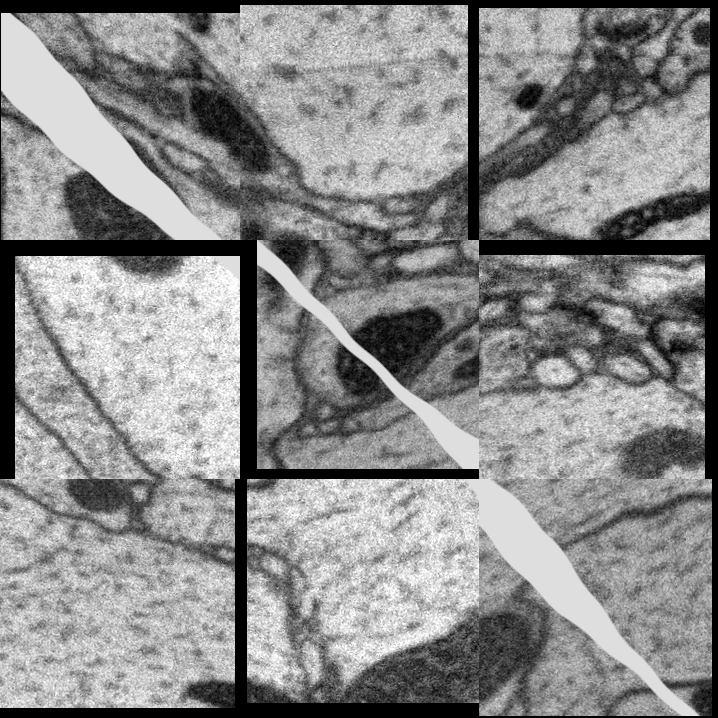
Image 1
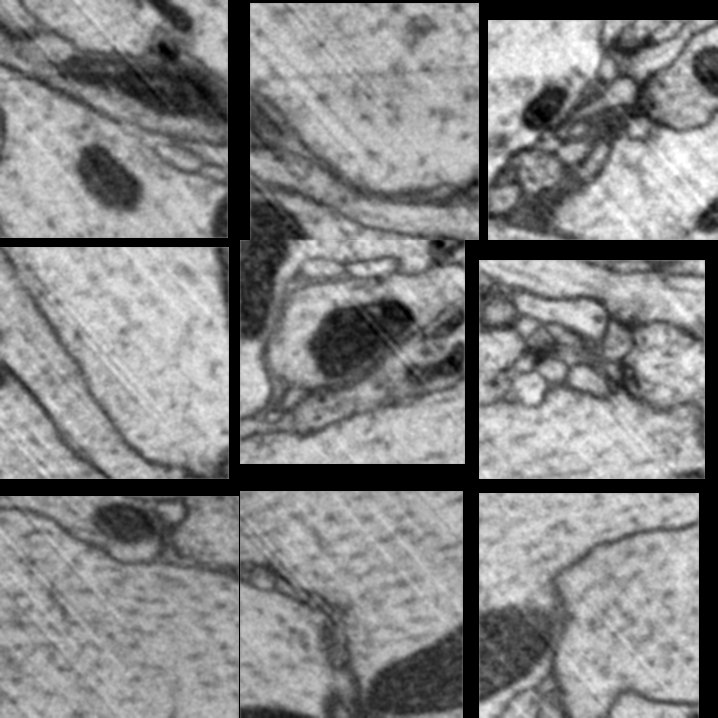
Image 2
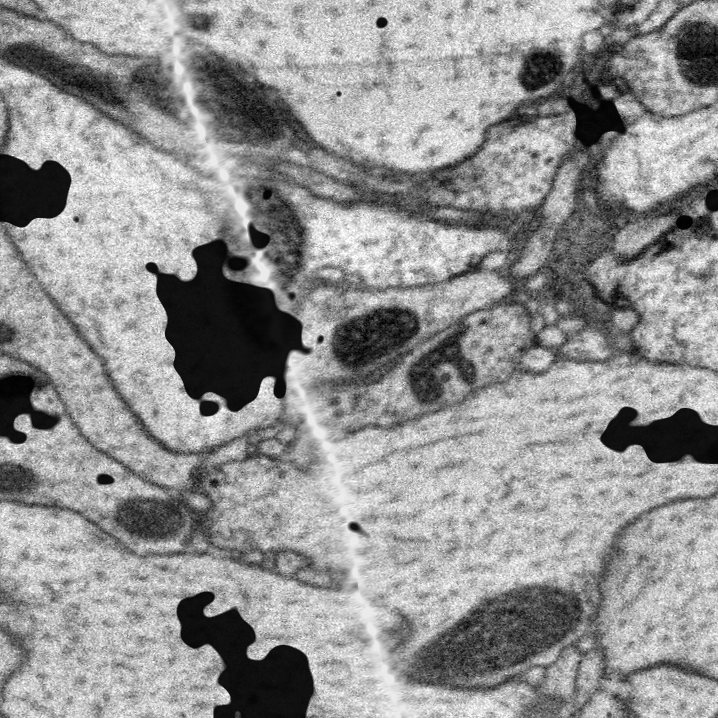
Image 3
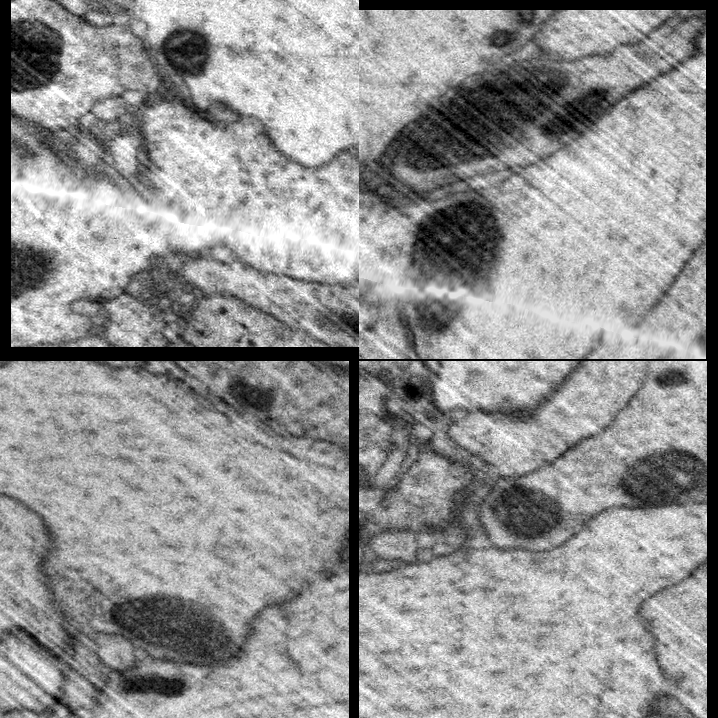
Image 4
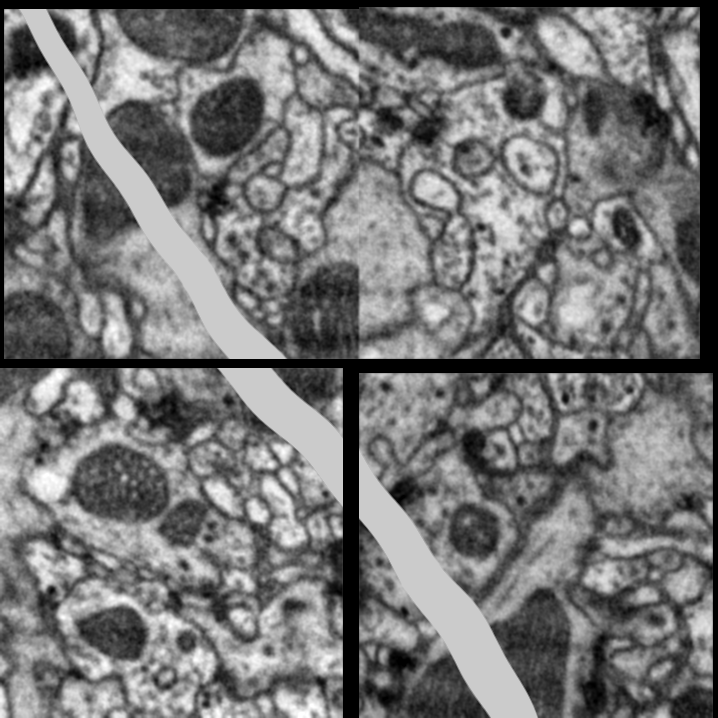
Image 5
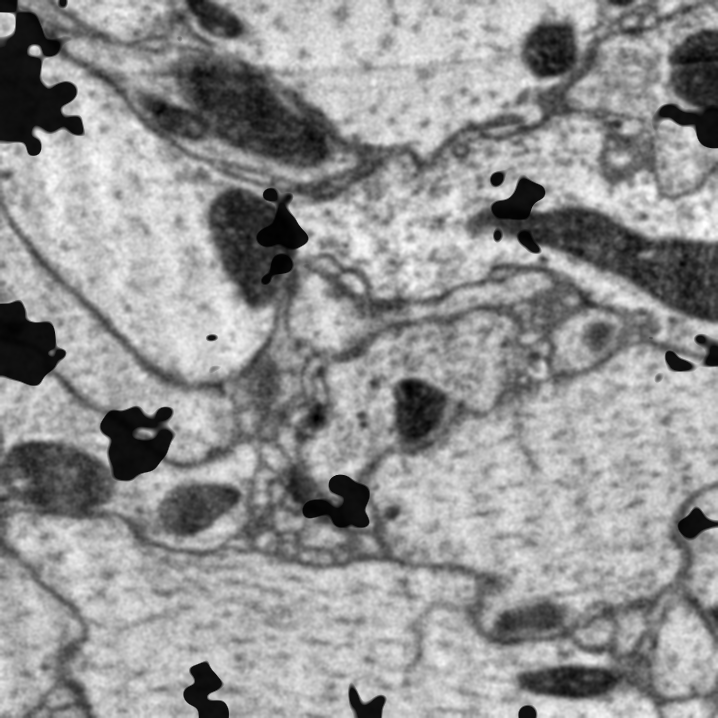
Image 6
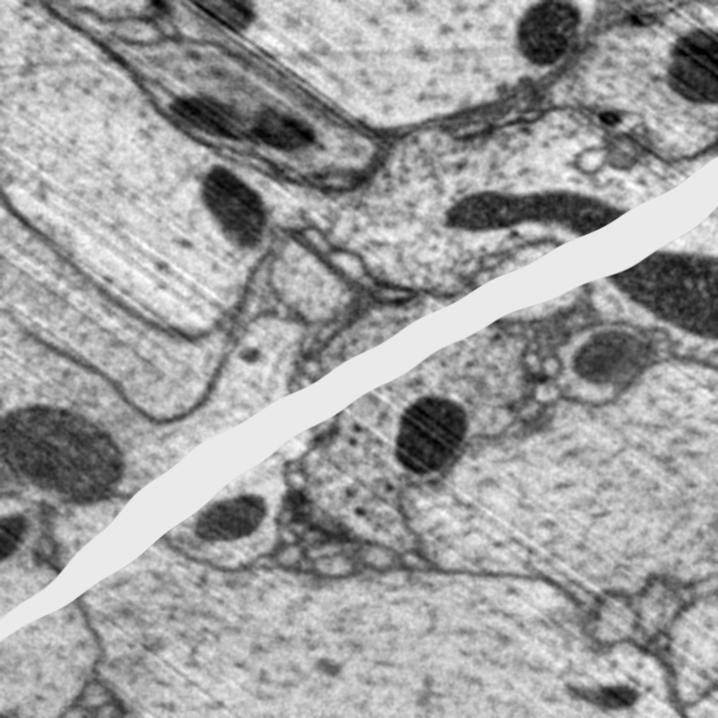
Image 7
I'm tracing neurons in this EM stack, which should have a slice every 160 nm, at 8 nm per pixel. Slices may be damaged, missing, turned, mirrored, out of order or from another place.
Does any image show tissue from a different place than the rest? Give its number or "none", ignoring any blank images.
5

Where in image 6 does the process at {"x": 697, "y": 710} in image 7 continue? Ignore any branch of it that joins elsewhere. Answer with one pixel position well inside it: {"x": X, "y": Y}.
{"x": 693, "y": 713}

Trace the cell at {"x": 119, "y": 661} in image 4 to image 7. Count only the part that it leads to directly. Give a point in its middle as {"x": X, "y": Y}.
{"x": 618, "y": 614}

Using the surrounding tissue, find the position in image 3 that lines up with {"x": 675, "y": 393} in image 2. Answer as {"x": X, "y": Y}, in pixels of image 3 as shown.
{"x": 687, "y": 367}

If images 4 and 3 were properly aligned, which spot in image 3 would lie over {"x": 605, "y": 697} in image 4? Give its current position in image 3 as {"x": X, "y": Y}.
{"x": 95, "y": 703}

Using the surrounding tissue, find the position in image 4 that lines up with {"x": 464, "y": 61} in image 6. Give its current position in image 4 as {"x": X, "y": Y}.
{"x": 271, "y": 50}

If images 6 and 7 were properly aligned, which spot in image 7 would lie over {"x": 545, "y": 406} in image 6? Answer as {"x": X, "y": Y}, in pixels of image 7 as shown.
{"x": 556, "y": 423}

